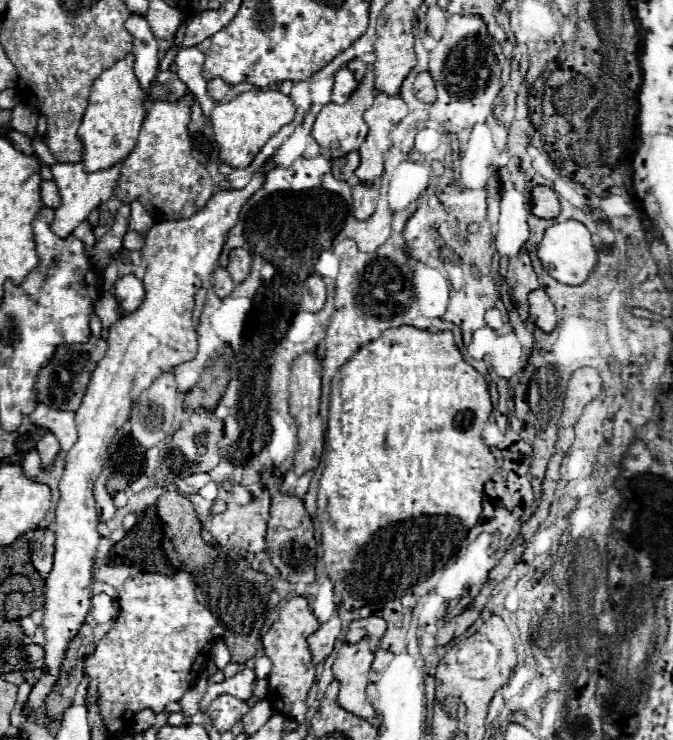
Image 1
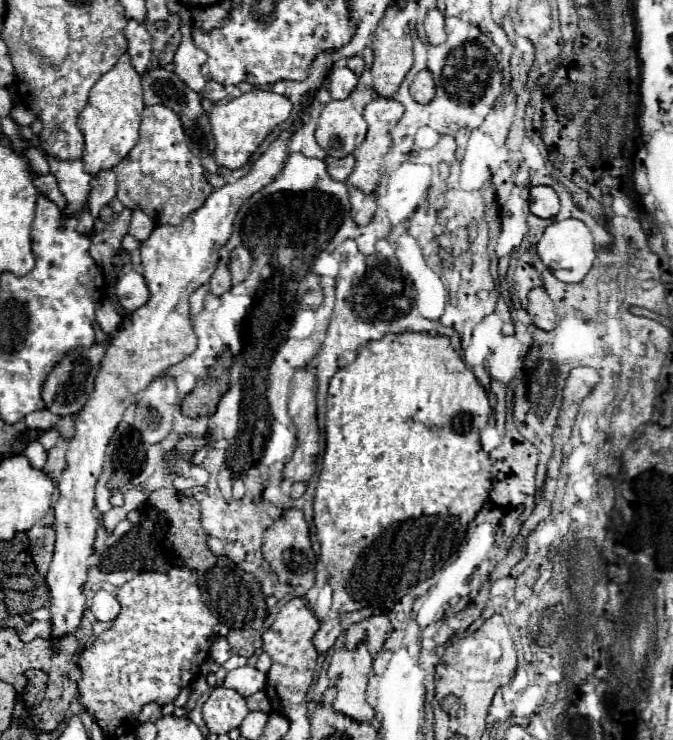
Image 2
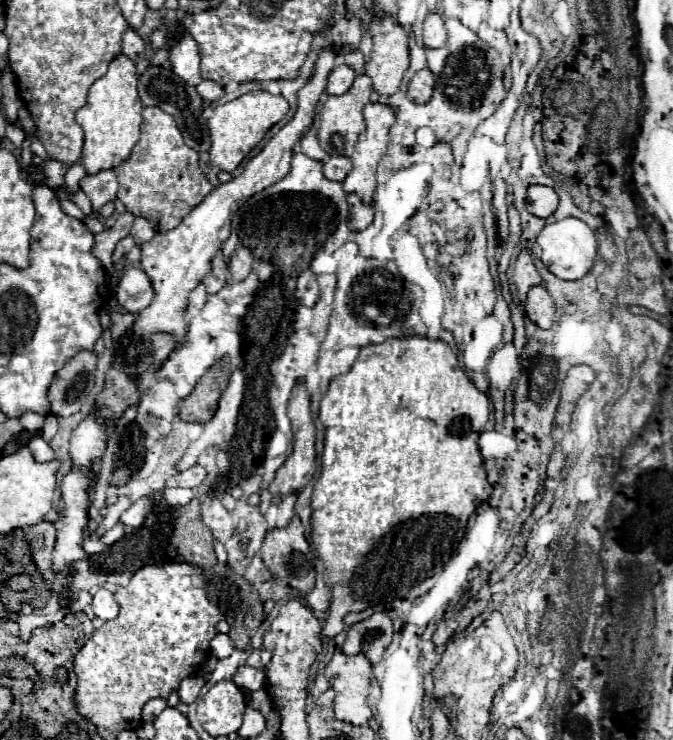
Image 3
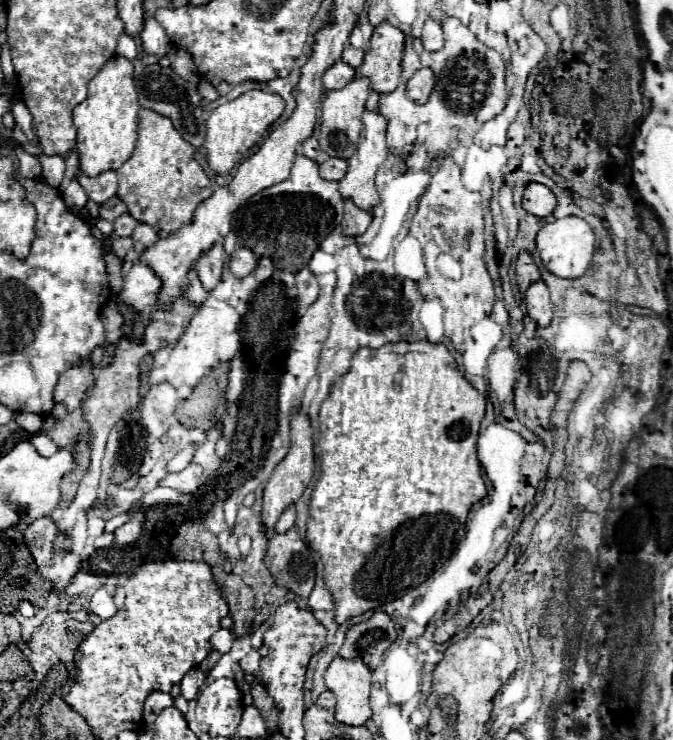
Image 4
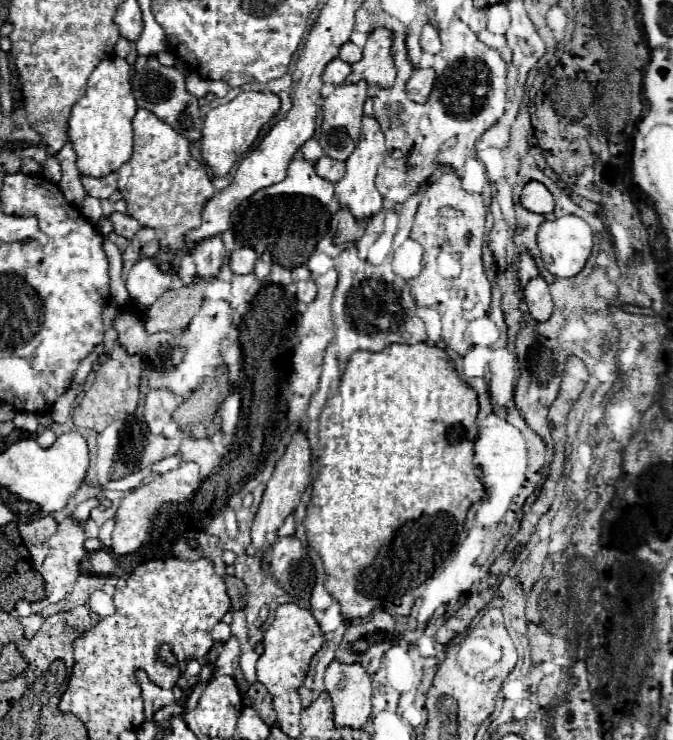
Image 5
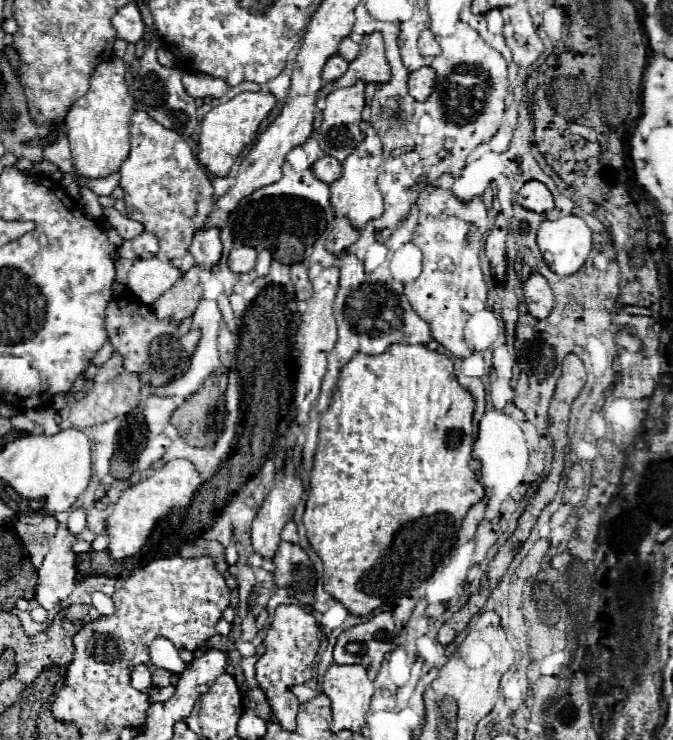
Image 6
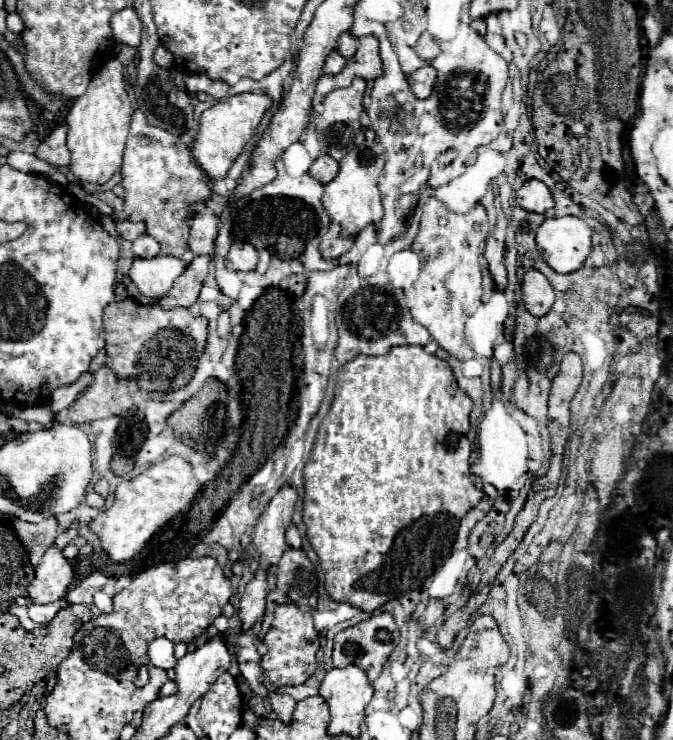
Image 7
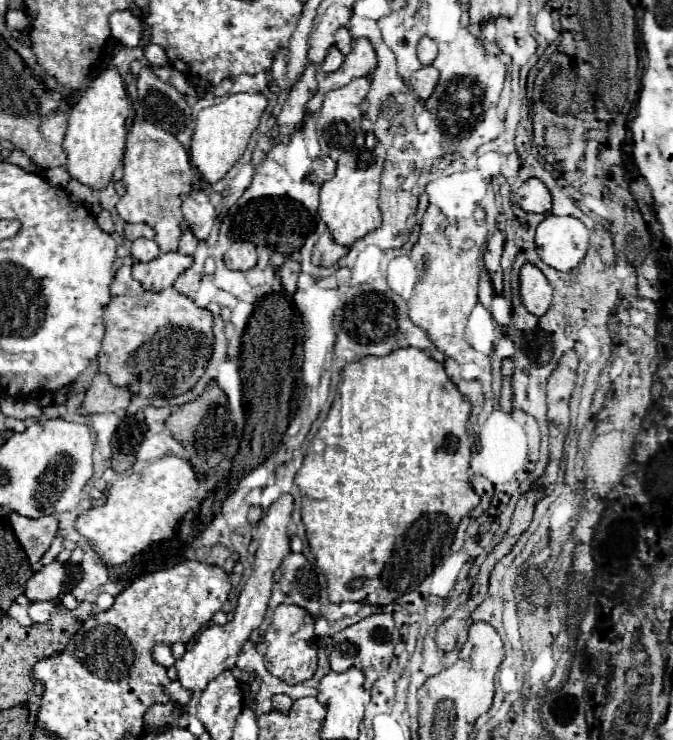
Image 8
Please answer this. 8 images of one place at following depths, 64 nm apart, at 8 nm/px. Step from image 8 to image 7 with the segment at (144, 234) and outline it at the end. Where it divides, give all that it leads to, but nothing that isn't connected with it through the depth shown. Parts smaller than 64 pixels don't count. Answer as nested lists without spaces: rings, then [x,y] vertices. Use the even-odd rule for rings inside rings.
[[[124,220],[124,222],[118,222],[118,234],[124,238],[124,240],[136,240],[138,236],[142,236],[146,232],[146,226],[142,222],[130,222],[130,220]]]

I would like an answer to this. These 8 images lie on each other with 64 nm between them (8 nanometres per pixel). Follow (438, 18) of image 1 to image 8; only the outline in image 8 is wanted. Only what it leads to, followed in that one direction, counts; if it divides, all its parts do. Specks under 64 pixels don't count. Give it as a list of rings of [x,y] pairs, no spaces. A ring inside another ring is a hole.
[[[422,38],[420,44],[418,44],[418,58],[420,58],[420,62],[422,64],[432,64],[436,54],[438,54],[436,42],[432,38]]]

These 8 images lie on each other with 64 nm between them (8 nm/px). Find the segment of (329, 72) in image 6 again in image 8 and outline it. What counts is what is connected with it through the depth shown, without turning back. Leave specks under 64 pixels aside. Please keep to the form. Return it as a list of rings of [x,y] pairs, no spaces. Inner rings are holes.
[[[330,46],[324,62],[320,64],[320,70],[324,70],[324,72],[336,72],[342,66],[342,62],[344,62],[344,54],[336,46]]]

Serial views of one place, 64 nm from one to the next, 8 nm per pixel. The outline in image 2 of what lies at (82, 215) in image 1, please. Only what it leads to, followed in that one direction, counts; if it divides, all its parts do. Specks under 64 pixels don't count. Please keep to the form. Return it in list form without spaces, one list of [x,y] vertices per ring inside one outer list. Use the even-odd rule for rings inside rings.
[[[46,156],[52,174],[58,180],[58,186],[62,190],[62,194],[68,200],[68,208],[64,210],[66,216],[74,216],[80,212],[82,204],[88,202],[88,192],[90,192],[90,180],[92,174],[84,172],[82,162],[74,160],[74,162],[60,162],[52,156]]]

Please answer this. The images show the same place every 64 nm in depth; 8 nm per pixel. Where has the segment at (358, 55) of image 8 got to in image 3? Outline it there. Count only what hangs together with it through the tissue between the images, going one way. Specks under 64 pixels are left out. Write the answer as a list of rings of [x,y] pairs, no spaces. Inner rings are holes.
[[[384,16],[376,22],[372,36],[374,48],[364,74],[372,78],[372,86],[378,94],[392,96],[408,68],[408,32],[394,24],[390,16]]]

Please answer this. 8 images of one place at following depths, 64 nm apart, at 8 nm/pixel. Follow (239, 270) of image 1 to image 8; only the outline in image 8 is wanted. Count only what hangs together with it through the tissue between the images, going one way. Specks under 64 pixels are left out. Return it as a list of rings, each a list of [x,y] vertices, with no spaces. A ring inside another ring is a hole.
[[[234,242],[224,254],[224,264],[230,270],[250,270],[256,266],[256,246],[252,242]]]

